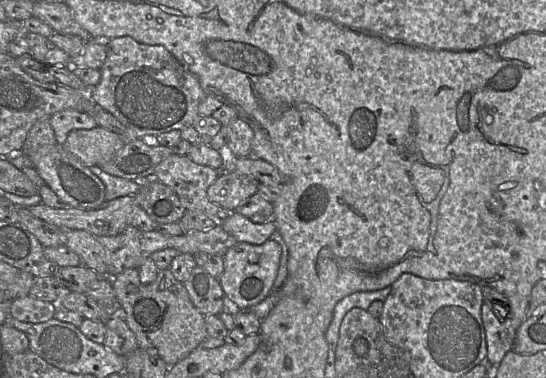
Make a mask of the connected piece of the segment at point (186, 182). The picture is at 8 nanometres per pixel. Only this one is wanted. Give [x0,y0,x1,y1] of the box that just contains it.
[154,154,231,223]

